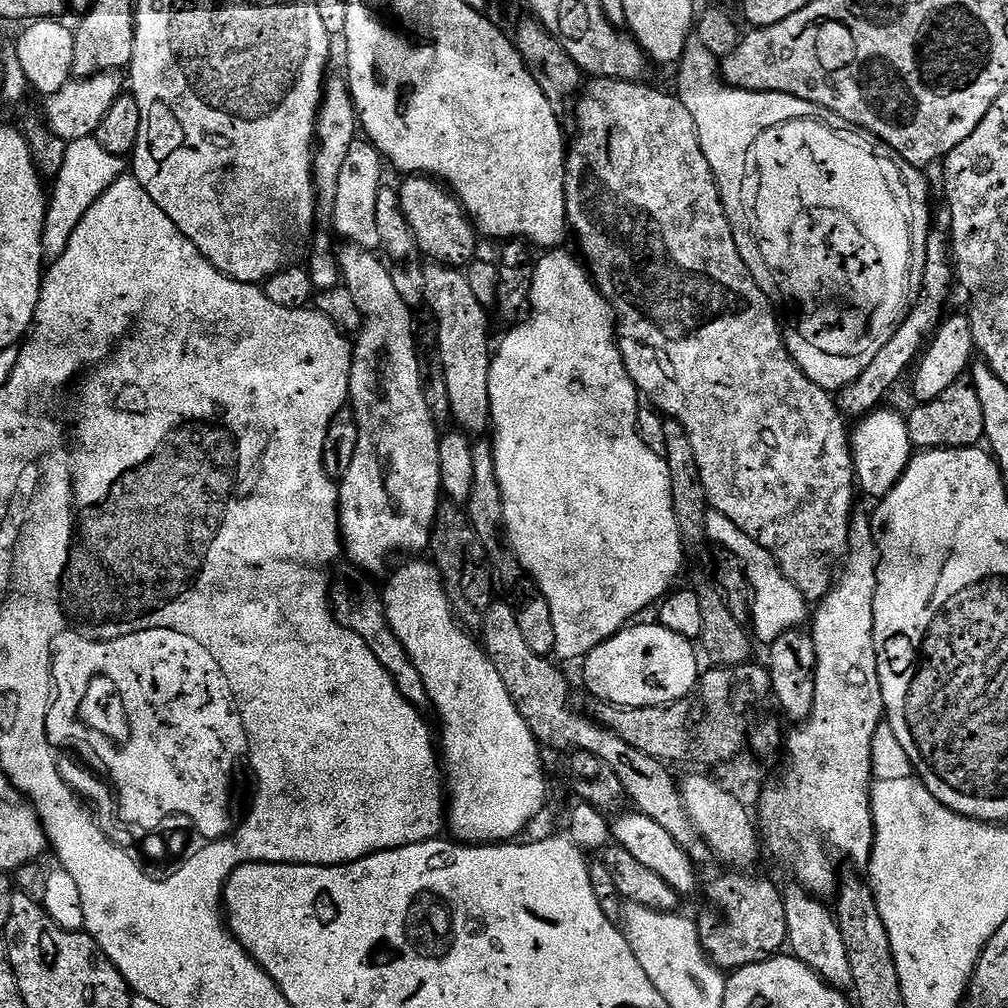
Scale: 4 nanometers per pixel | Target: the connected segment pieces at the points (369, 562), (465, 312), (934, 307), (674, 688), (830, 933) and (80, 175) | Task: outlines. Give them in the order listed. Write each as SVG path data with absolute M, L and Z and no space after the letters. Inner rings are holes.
M344 246L340 248L338 259L342 273L342 284L354 294L354 302L360 311L362 327L358 333L358 343L354 348L348 399L358 426L358 450L354 450L354 462L346 470L340 489L340 539L346 556L353 560L357 569L365 573L380 572L384 563L395 552L420 554L432 542L432 527L436 521L436 511L442 503L440 490L440 467L438 466L438 446L441 433L426 410L426 398L422 394L420 381L420 353L416 348L416 332L412 329L413 309L394 290L390 274L375 251L364 246Z
M435 262L425 267L426 308L432 311L440 327L438 347L446 366L446 386L450 390L452 420L459 431L472 438L480 438L492 423L490 406L490 368L494 355L494 340L488 333L488 315L478 298L470 291L463 271Z
M932 236L928 240L928 245L924 248L924 289L915 297L911 305L907 318L904 319L904 326L882 346L878 358L858 374L858 378L849 380L843 388L835 393L834 399L837 408L845 417L863 418L870 412L877 411L880 404L888 396L888 391L905 376L906 373L917 363L918 357L923 353L927 343L932 339L937 328L945 319L944 295L948 292L948 287L954 284L954 268L950 263L950 244L947 239L940 236Z
M658 622L640 623L621 628L590 653L592 664L583 665L589 690L597 692L597 697L626 706L672 704L689 696L702 675L693 641L666 630Z
M792 886L784 892L786 906L786 922L788 923L788 943L791 955L813 968L823 980L844 990L851 985L850 958L846 958L846 942L842 942L842 934L836 925L833 909L828 908L823 899L817 898L811 892L804 891L799 886Z
M93 136L67 143L62 168L52 184L54 190L51 189L50 192L48 212L43 224L42 244L45 263L51 264L62 256L86 211L114 181L122 177L127 168L127 161L123 157L103 150Z

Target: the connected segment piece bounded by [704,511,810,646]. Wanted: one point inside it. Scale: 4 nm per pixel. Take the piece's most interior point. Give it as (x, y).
(778, 606)

